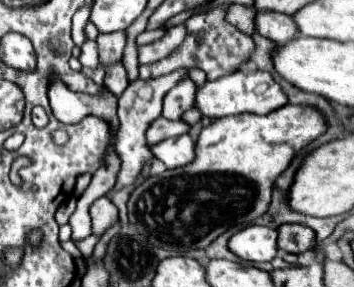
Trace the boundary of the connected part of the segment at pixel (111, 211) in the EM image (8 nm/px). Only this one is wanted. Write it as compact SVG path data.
M102 196L90 206L90 216L92 216L92 226L94 226L92 234L104 234L116 220L118 208L112 204L110 198Z

